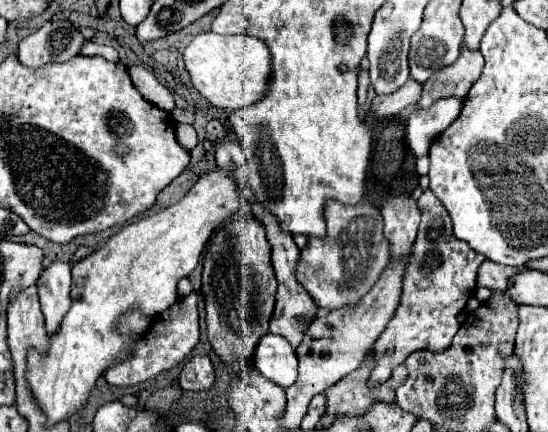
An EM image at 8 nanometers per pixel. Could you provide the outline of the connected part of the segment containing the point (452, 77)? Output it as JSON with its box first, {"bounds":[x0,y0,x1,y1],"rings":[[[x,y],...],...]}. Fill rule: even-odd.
{"bounds":[421,47,483,107],"rings":[[[461,47],[461,55],[453,65],[447,65],[445,69],[439,69],[429,77],[429,81],[423,83],[421,93],[421,107],[429,107],[433,101],[441,97],[465,97],[471,89],[471,85],[477,81],[477,77],[483,71],[483,55],[473,49]]]}

